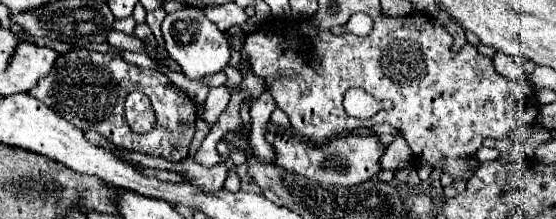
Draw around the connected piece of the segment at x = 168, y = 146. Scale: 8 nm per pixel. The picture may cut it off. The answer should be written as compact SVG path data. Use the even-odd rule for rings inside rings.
M76 48L68 54L60 54L56 58L56 66L52 66L48 76L40 78L30 94L40 98L40 102L46 106L52 106L52 110L56 110L62 118L68 118L68 122L72 122L82 132L98 132L116 146L160 156L170 162L188 158L188 146L194 136L196 104L180 88L174 88L164 72L128 64L118 52L100 54L86 48ZM132 90L144 92L152 102L156 112L156 126L150 134L134 134L128 128L124 118L124 98Z

